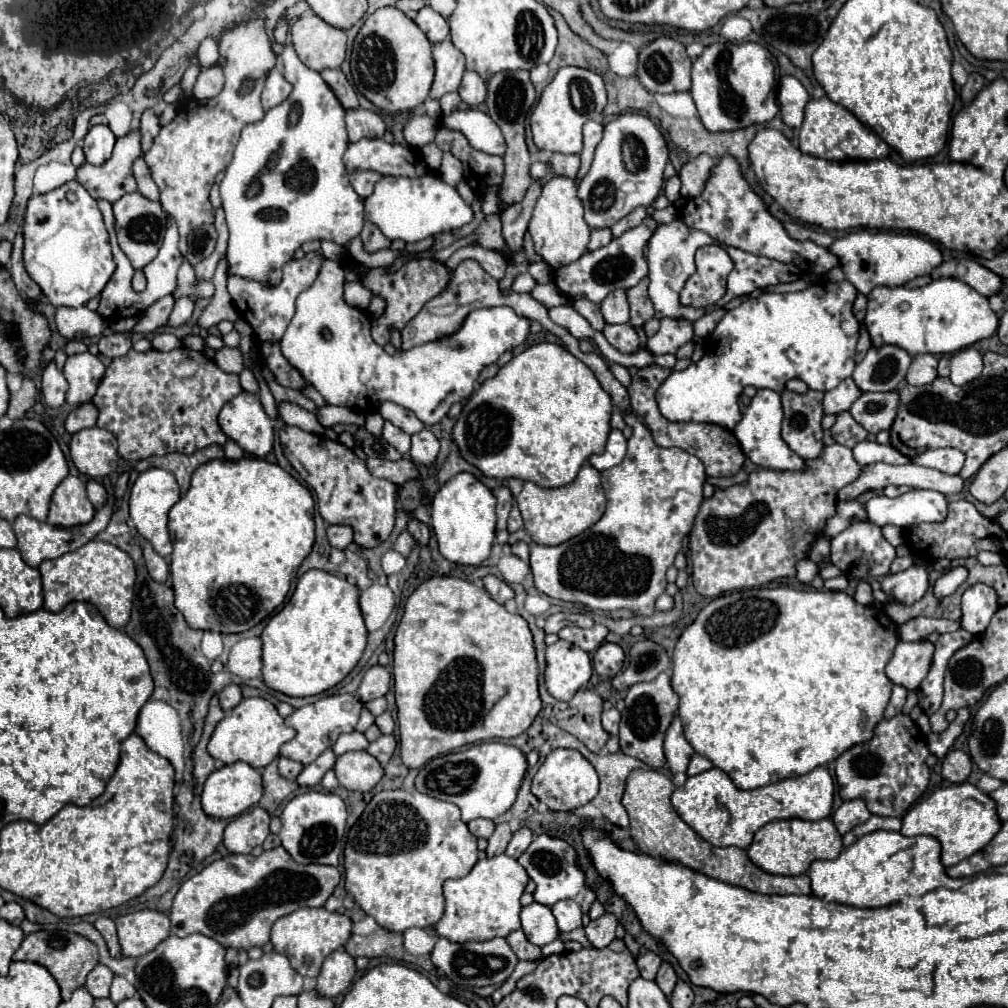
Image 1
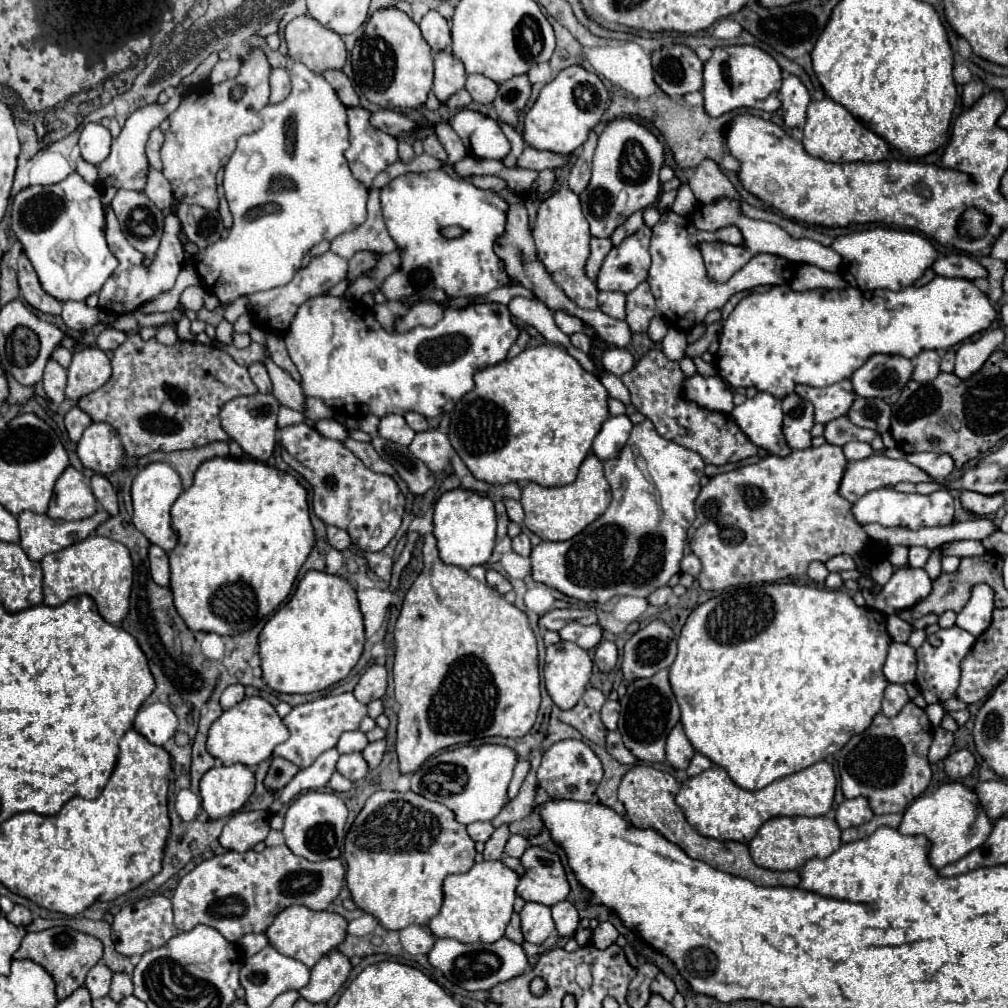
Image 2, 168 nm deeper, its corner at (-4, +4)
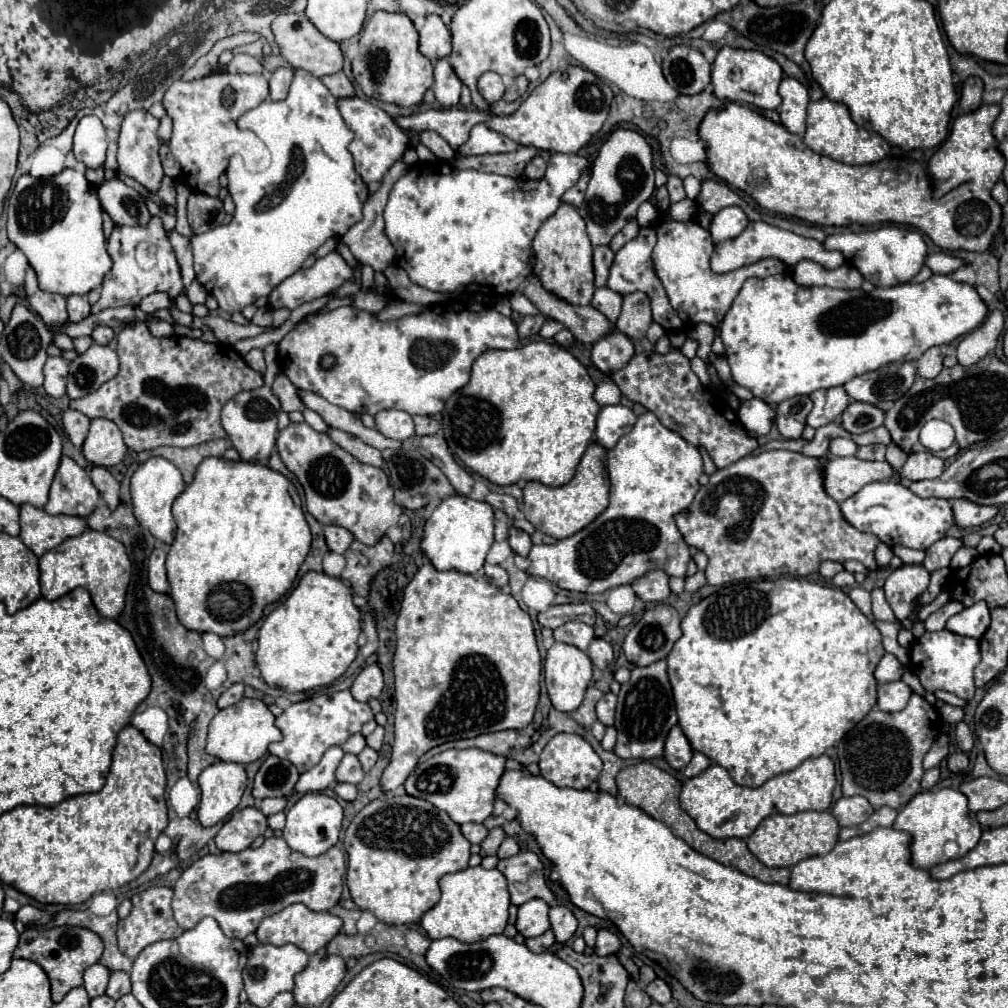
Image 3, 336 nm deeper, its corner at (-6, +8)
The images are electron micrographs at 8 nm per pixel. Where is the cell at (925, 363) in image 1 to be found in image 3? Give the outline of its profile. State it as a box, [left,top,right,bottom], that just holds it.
[916,346,942,378]

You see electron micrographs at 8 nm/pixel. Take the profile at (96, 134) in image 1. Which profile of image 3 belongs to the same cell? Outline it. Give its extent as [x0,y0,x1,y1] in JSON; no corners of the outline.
[74,116,106,168]

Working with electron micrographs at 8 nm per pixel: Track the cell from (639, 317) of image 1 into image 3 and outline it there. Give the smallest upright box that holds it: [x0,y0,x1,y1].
[616,292,652,340]

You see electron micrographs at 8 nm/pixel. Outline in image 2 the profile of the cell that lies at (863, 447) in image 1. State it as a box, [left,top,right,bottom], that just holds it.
[842,442,874,460]

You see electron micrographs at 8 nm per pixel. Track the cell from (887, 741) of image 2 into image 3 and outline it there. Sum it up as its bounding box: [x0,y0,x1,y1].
[838,694,938,810]

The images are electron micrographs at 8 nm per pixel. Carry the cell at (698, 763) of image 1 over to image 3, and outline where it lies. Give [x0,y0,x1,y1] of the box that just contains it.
[684,752,712,778]

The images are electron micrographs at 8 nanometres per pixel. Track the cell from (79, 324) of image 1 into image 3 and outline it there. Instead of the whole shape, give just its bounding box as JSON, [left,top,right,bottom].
[68,296,90,322]

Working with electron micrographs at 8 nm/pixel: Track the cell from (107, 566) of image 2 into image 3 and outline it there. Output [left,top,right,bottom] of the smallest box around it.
[40,528,132,618]

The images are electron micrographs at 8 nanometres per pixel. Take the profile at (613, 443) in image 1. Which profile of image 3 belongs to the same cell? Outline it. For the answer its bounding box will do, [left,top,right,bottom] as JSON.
[596,404,636,450]

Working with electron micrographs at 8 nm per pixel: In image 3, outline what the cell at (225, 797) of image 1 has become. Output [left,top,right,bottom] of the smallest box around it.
[198,762,248,826]

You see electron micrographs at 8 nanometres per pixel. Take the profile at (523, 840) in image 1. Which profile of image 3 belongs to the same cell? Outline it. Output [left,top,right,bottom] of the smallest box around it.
[498,838,520,858]

